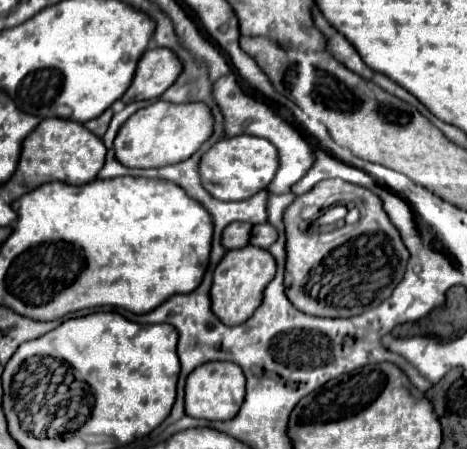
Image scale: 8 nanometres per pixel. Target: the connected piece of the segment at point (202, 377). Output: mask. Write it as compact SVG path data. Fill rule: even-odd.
M205 362L197 366L185 384L185 412L193 418L229 420L233 418L245 398L245 376L241 366L233 362Z

